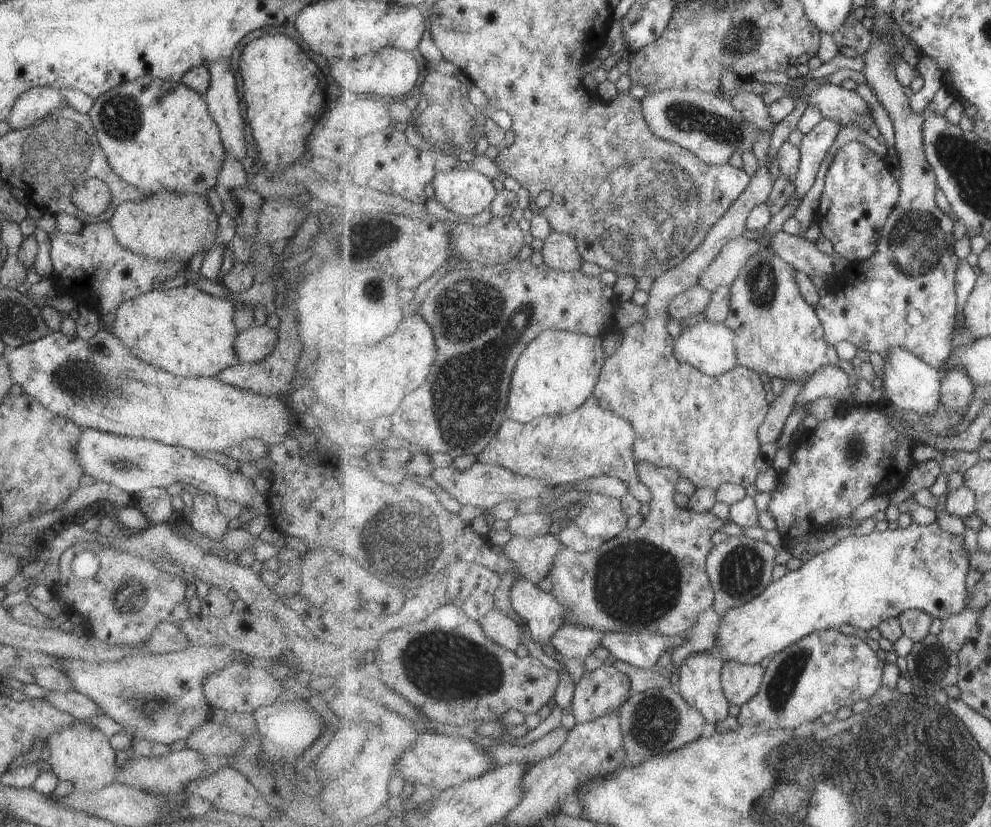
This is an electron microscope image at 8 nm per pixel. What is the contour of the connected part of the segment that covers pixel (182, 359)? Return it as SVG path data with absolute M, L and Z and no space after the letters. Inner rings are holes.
M193 284L168 290L148 291L118 307L110 333L114 333L138 358L158 368L164 368L174 376L216 377L225 368L241 362L235 349L235 340L240 332L234 322L236 306L226 299L199 290Z

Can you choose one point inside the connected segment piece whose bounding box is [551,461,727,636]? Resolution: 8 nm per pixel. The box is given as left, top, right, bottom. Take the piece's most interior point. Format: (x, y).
(655, 578)

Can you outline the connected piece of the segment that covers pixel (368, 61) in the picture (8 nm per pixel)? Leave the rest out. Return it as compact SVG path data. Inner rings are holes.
M388 47L353 59L334 60L330 74L336 80L338 88L342 88L342 97L373 96L392 101L402 96L408 97L418 86L420 62L413 51Z

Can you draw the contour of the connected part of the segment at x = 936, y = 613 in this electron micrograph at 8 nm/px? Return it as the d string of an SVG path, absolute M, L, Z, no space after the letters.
M938 521L929 525L915 522L895 530L874 530L869 535L850 535L830 550L818 553L799 569L789 571L773 582L760 596L730 609L722 617L717 647L713 653L727 661L755 665L819 630L838 629L851 624L869 631L880 628L886 619L899 619L906 611L918 609L934 618L949 619L966 609L969 602L968 574L973 569L971 554L964 535L947 532Z

